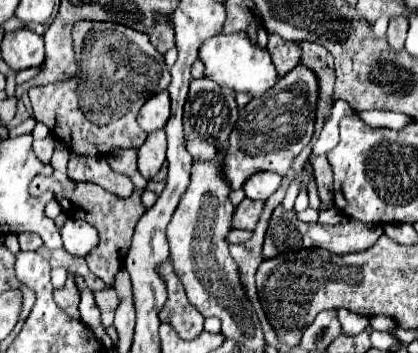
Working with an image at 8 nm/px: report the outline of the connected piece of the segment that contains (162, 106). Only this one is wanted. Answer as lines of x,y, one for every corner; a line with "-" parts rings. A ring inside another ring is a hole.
161,91
155,97
151,97
139,111
137,123
143,131
155,131
161,129
169,119
169,93

